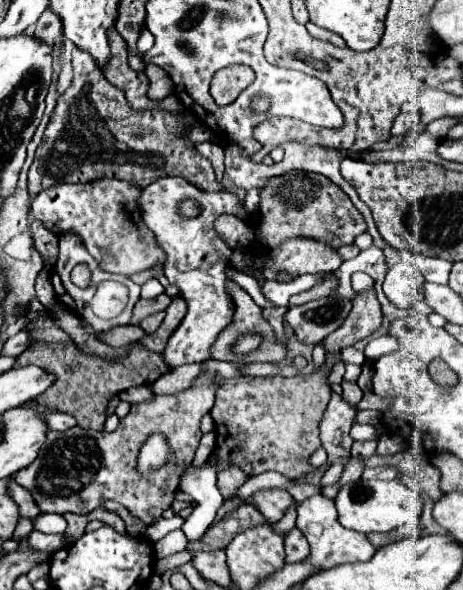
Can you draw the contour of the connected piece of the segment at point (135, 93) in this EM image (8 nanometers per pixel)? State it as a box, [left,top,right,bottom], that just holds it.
[106,26,184,112]

